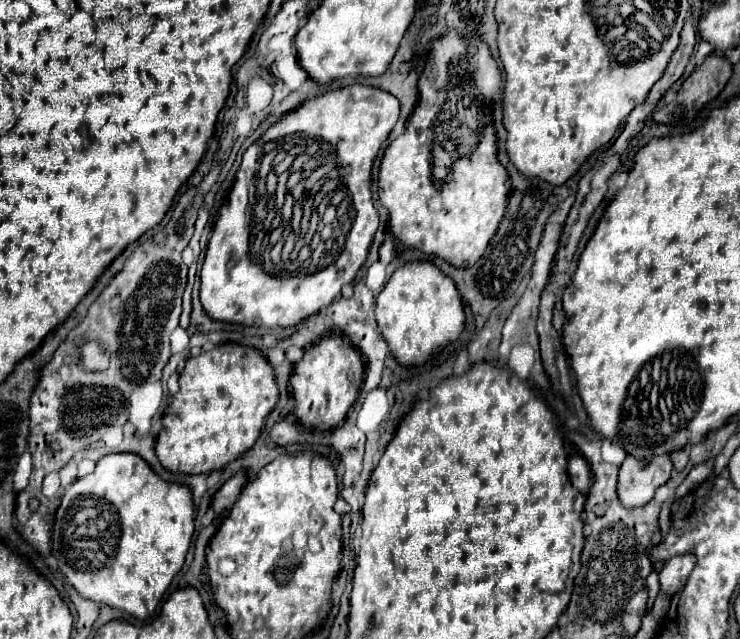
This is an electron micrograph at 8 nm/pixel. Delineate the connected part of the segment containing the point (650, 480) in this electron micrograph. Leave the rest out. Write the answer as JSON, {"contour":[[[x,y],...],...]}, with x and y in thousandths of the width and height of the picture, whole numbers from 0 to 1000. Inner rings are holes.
{"contour":[[[907,710],[880,714],[877,720],[861,720],[858,714],[847,714],[836,736],[836,782],[842,792],[869,792],[874,789],[885,764],[899,757],[907,748],[909,723]]]}

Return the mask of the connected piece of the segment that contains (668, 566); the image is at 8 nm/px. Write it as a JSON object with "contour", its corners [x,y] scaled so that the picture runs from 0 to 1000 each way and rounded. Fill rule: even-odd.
{"contour":[[[920,867],[912,870],[907,876],[899,879],[899,886],[891,895],[891,911],[893,911],[893,923],[904,933],[915,930],[923,914],[928,911],[928,901],[936,895],[939,886],[939,870],[936,867]]]}

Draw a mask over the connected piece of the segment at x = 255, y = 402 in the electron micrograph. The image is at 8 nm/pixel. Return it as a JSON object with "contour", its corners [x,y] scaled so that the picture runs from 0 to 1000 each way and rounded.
{"contour":[[[299,538],[282,551],[258,557],[242,585],[242,613],[220,651],[209,707],[231,739],[280,742],[301,732],[345,695],[374,626],[372,579],[350,548]]]}

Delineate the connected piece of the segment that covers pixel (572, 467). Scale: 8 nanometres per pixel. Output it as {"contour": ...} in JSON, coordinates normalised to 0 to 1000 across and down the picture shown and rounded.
{"contour":[[[788,714],[769,717],[769,748],[772,748],[774,761],[785,770],[793,770],[799,764],[801,745],[799,745],[799,732]]]}

